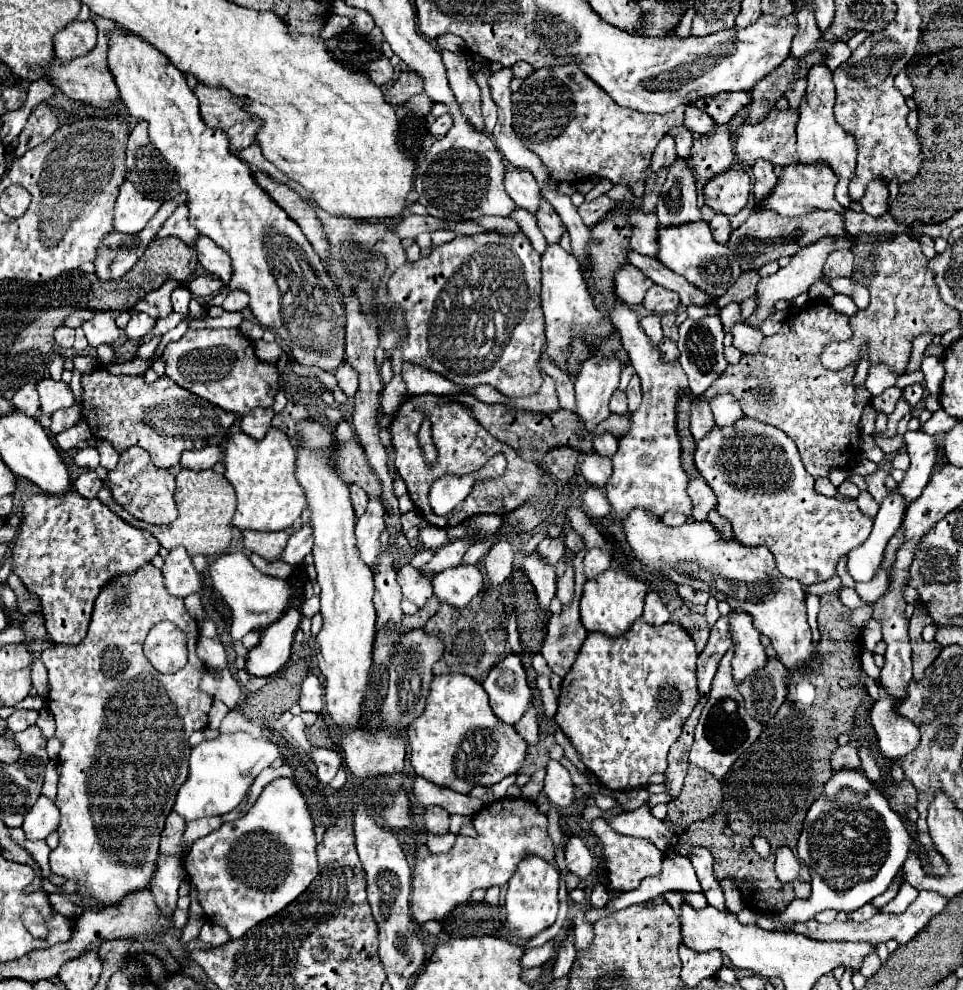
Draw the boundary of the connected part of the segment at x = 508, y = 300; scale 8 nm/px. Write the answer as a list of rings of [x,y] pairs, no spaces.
[[[491,232],[461,236],[447,244],[435,246],[427,258],[405,264],[391,274],[387,280],[387,296],[403,310],[407,320],[407,336],[399,348],[389,352],[393,378],[383,386],[381,394],[385,414],[395,416],[407,396],[407,388],[401,378],[405,362],[437,372],[465,390],[489,384],[511,398],[531,396],[539,390],[543,382],[539,358],[545,344],[543,310],[539,302],[539,254],[521,232],[515,236]]]

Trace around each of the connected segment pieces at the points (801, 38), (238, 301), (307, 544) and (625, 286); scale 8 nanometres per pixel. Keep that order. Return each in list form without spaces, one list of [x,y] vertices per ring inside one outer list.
[[[811,6],[801,8],[799,14],[797,14],[797,20],[799,20],[799,30],[797,30],[795,38],[793,38],[791,56],[793,58],[803,58],[807,52],[815,50],[815,46],[817,46],[817,42],[821,38],[821,32],[817,28],[817,22],[815,22]]]
[[[233,290],[233,292],[227,292],[227,296],[225,296],[225,300],[223,300],[223,310],[227,310],[227,312],[235,312],[235,310],[243,310],[243,308],[247,308],[247,304],[249,304],[249,298],[247,298],[247,294],[243,294],[241,290]]]
[[[307,522],[307,524],[303,524],[301,530],[297,530],[295,534],[289,536],[289,542],[287,542],[285,552],[281,554],[281,560],[285,560],[291,566],[297,566],[311,552],[311,546],[313,546],[311,524]]]
[[[623,264],[615,274],[615,290],[617,290],[619,298],[631,308],[639,306],[643,302],[645,292],[651,286],[653,286],[651,278],[647,278],[641,270],[637,270],[631,264]]]

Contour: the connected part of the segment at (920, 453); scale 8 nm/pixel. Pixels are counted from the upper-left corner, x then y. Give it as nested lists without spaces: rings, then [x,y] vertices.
[[[907,431],[904,437],[907,440],[907,454],[911,458],[911,466],[895,492],[901,494],[909,504],[915,498],[919,498],[919,494],[929,482],[937,460],[937,444],[933,436],[918,434],[918,431]]]

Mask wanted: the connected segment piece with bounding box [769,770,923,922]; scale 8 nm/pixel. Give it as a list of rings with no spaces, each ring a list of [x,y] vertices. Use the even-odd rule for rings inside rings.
[[[837,770],[807,812],[797,854],[811,872],[813,894],[809,900],[791,902],[787,910],[775,916],[771,914],[769,918],[781,922],[807,922],[815,918],[817,912],[829,908],[853,912],[889,888],[909,854],[923,858],[923,848],[909,836],[899,814],[889,808],[887,800],[863,772]]]

